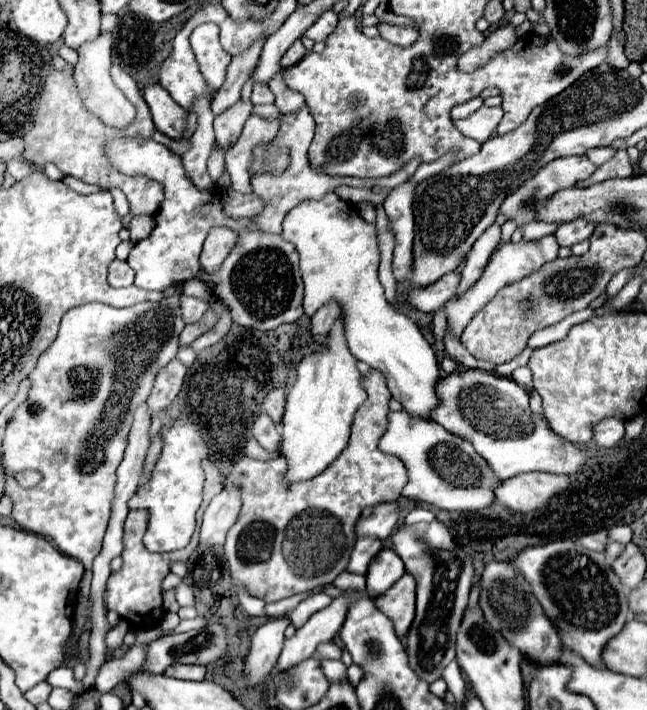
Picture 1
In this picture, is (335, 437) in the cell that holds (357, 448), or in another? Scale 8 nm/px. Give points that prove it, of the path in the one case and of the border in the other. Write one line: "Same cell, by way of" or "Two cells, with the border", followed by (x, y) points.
Two cells, with the border (304, 482), (321, 474), (345, 449), (351, 433), (355, 412), (366, 400), (365, 391)

